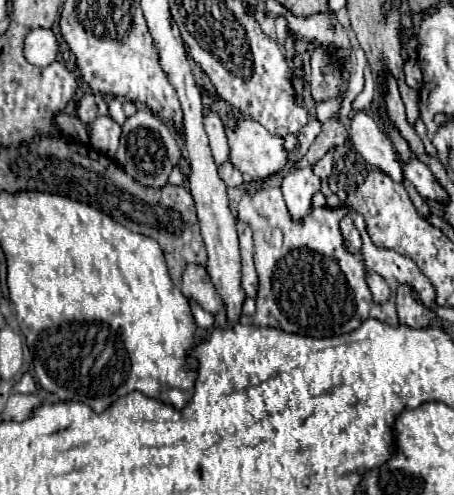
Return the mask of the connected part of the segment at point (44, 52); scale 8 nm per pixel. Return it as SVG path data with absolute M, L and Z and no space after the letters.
M33 29L25 37L25 59L37 67L47 67L53 63L57 51L59 43L51 29Z

